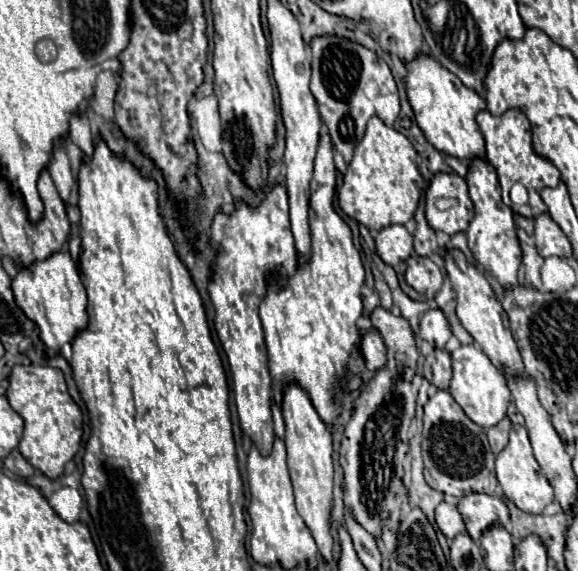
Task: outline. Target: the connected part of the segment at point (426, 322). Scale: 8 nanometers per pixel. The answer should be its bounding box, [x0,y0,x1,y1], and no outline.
[419,308,451,348]

